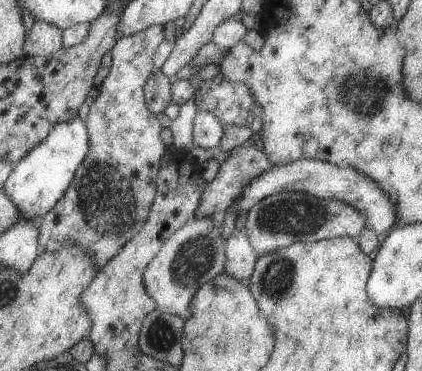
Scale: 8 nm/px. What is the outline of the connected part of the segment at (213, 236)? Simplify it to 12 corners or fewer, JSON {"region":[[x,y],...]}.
{"region":[[192,217],[147,266],[162,312],[192,316],[192,301],[225,272],[226,239]]}

